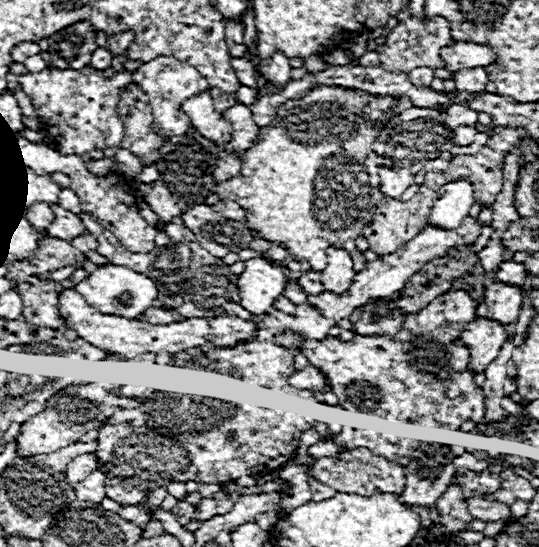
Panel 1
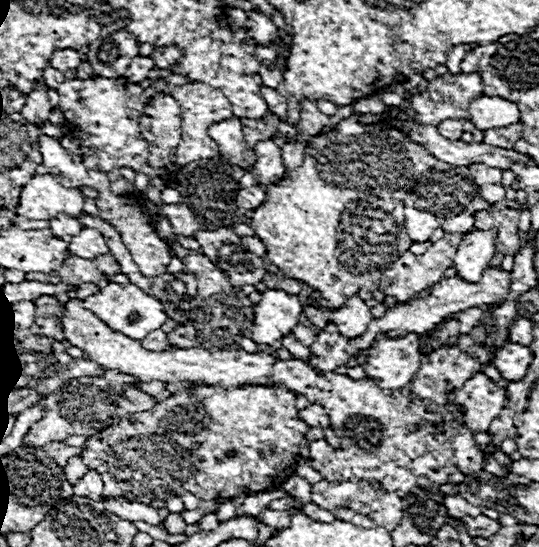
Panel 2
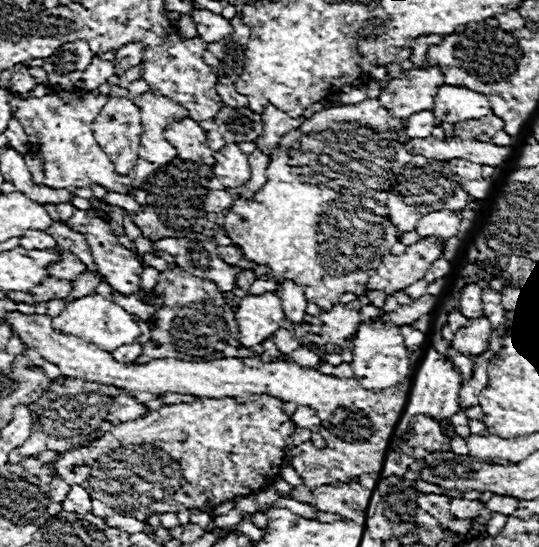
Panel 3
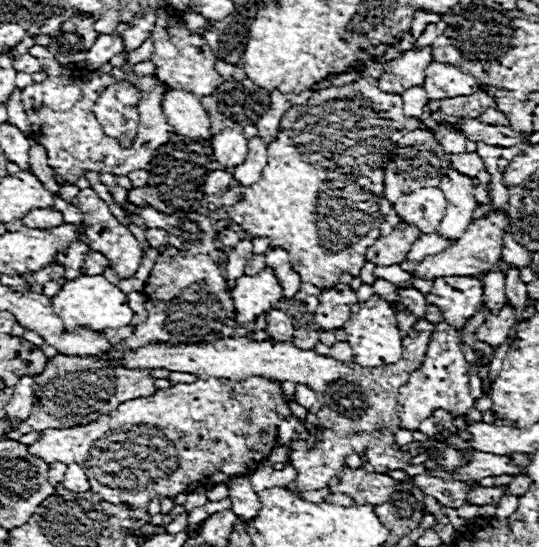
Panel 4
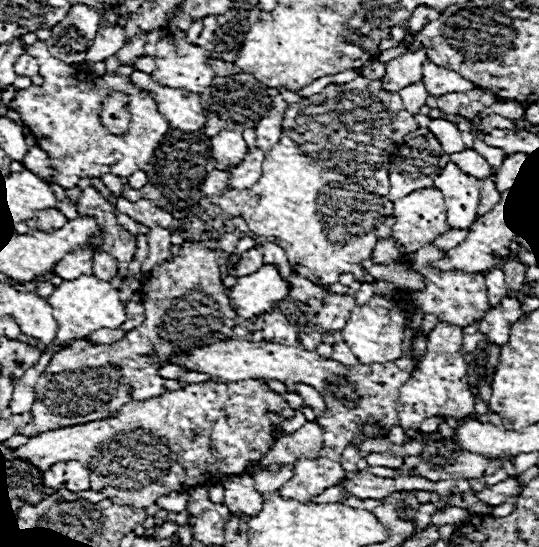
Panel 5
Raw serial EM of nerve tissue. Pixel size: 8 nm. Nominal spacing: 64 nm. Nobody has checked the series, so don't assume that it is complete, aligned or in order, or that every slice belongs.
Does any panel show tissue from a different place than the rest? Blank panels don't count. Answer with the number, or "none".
none

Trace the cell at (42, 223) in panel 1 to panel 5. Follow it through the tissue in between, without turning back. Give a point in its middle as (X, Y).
(47, 221)

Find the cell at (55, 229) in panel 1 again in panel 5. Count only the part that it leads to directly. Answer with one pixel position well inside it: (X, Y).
(79, 262)

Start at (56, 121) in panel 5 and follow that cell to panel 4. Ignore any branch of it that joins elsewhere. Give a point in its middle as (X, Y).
(75, 145)

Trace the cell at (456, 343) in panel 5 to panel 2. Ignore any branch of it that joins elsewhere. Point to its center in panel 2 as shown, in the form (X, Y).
(480, 401)

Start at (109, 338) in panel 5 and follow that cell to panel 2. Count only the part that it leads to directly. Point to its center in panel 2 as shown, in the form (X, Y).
(157, 340)

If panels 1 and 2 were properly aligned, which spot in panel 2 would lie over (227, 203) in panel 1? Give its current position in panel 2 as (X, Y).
(248, 233)

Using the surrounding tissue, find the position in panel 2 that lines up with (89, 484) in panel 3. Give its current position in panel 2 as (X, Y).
(101, 470)

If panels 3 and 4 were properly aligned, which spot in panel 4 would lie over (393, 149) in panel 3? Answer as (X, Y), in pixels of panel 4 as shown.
(386, 127)

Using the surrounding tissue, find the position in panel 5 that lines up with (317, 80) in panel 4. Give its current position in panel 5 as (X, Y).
(317, 80)

